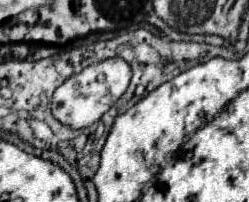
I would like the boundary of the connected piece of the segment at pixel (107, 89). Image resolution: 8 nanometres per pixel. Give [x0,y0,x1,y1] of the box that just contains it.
[53,59,131,129]

